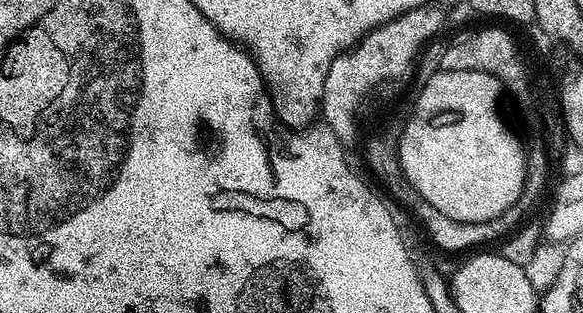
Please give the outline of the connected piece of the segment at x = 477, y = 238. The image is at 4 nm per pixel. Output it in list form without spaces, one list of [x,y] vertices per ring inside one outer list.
[[[537,123],[537,125],[535,125],[535,133],[529,133],[526,136],[526,185],[523,188],[522,195],[518,197],[517,203],[509,208],[508,211],[499,215],[496,220],[485,220],[481,223],[461,223],[460,220],[451,219],[449,216],[441,214],[441,211],[438,211],[437,208],[433,207],[428,200],[425,200],[425,205],[429,207],[429,211],[435,213],[435,223],[421,223],[421,227],[424,234],[428,235],[437,248],[447,253],[461,253],[463,251],[465,251],[464,253],[467,253],[471,250],[486,246],[483,244],[495,240],[498,236],[501,237],[500,239],[506,238],[519,229],[520,225],[528,218],[529,214],[527,213],[540,199],[549,175],[551,156],[547,149],[546,138],[542,133],[543,130],[544,127]]]

